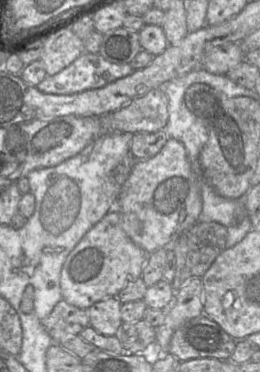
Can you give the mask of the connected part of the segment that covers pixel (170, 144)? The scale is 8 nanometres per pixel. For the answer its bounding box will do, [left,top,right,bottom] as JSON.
[116,138,202,253]

